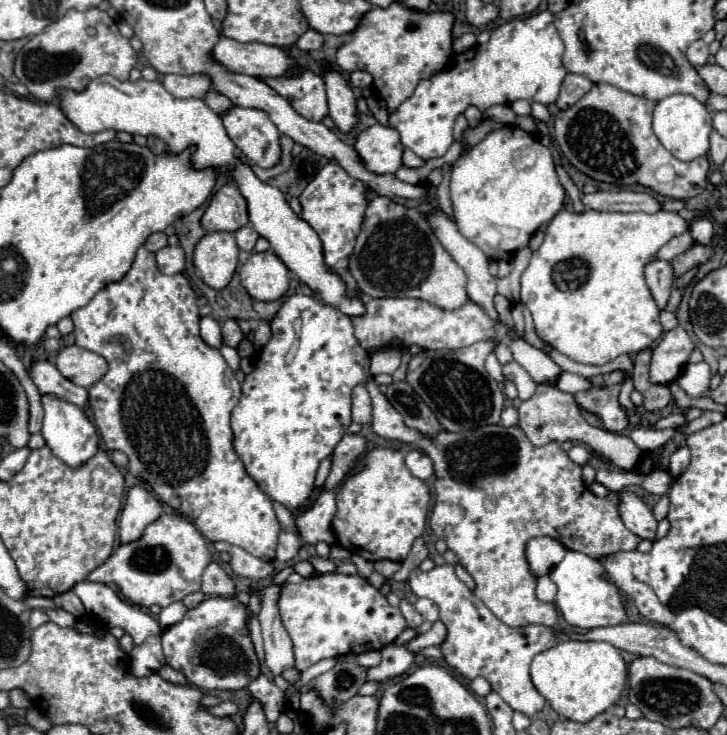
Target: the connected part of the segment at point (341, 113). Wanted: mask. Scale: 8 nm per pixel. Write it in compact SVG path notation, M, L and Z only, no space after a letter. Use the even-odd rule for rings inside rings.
M333 70L325 74L325 86L327 86L327 98L329 98L329 116L333 118L335 126L343 134L351 132L359 122L353 90L343 80L343 76Z

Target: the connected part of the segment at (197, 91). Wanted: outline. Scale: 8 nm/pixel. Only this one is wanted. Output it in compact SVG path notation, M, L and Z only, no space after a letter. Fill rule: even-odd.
M167 74L163 78L163 86L177 98L205 98L205 94L213 88L211 78L207 74Z

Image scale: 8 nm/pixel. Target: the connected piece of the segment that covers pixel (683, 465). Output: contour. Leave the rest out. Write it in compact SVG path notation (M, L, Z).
M687 446L677 448L677 450L671 454L671 458L669 458L669 472L671 472L671 476L673 476L673 478L679 478L679 476L687 470L689 462L691 462L691 452L689 452L689 448L687 448Z

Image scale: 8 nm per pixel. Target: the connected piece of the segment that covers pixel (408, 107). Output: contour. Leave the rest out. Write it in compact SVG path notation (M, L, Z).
M549 10L527 18L515 18L495 28L487 44L457 54L447 68L421 80L413 96L389 114L389 124L399 130L403 146L413 150L419 158L439 158L451 146L455 118L471 104L481 112L495 104L511 104L513 100L539 102L545 106L553 104L567 76L561 58L563 42L553 26L553 14Z

